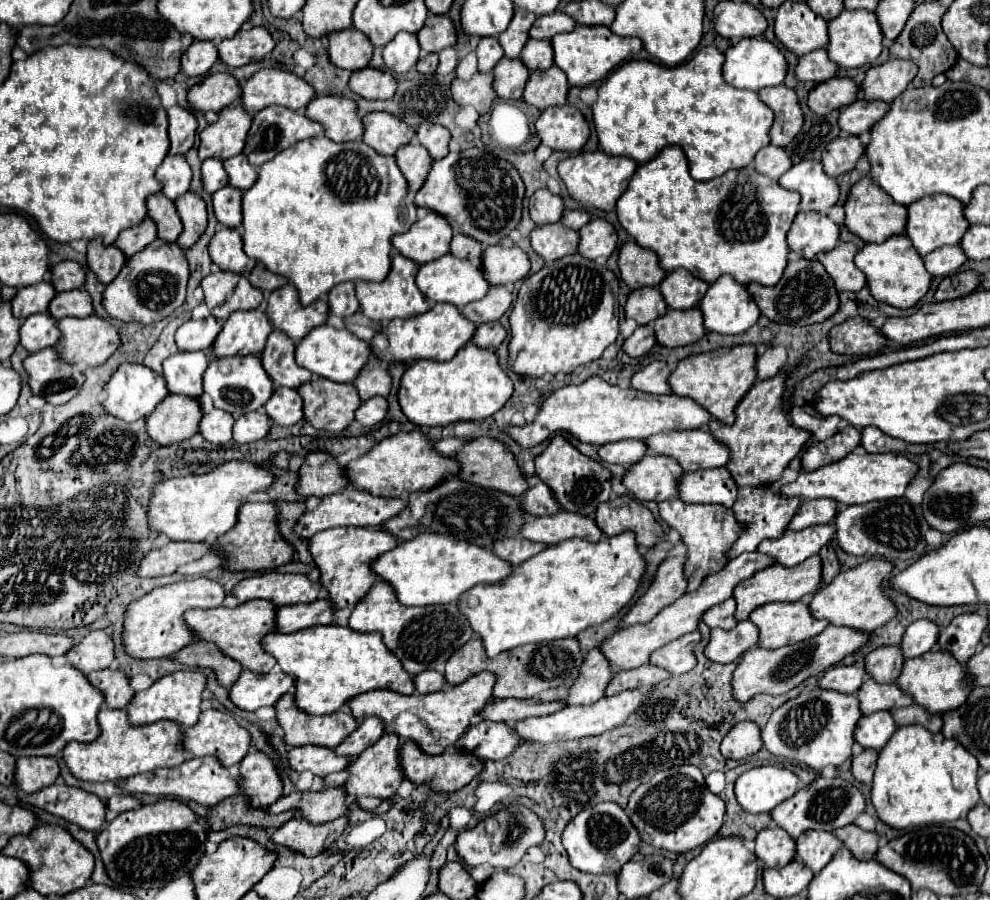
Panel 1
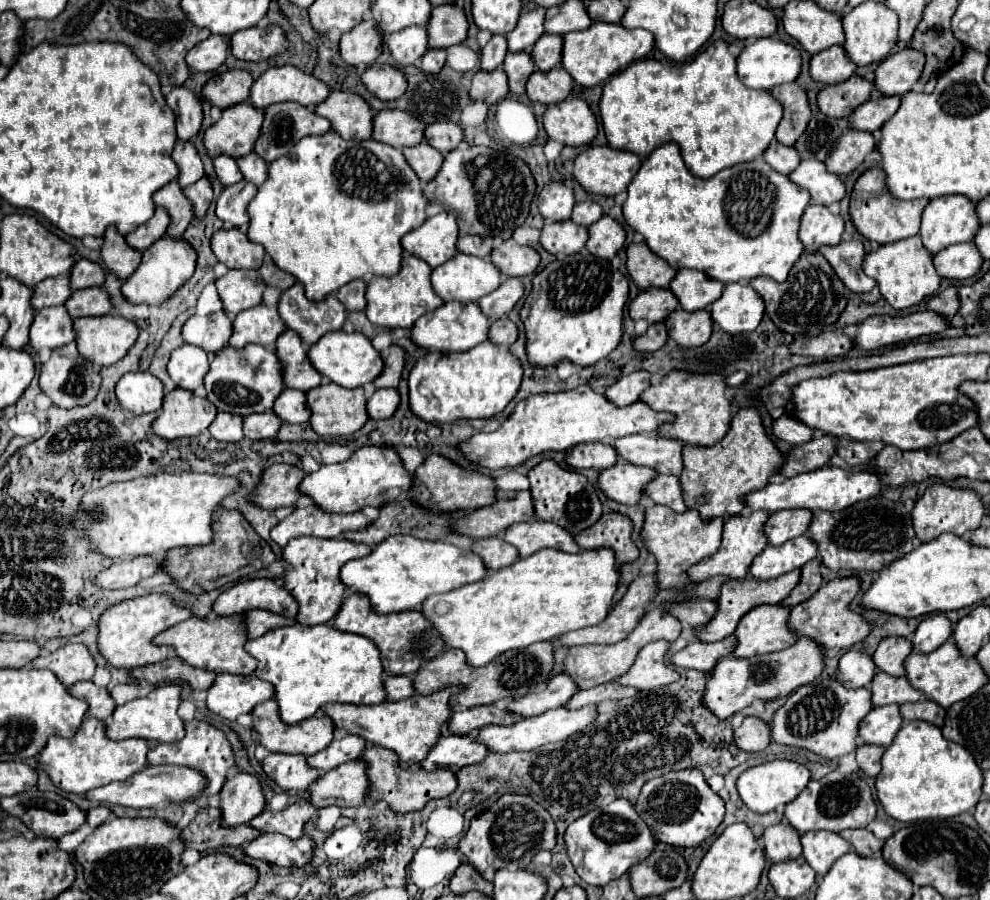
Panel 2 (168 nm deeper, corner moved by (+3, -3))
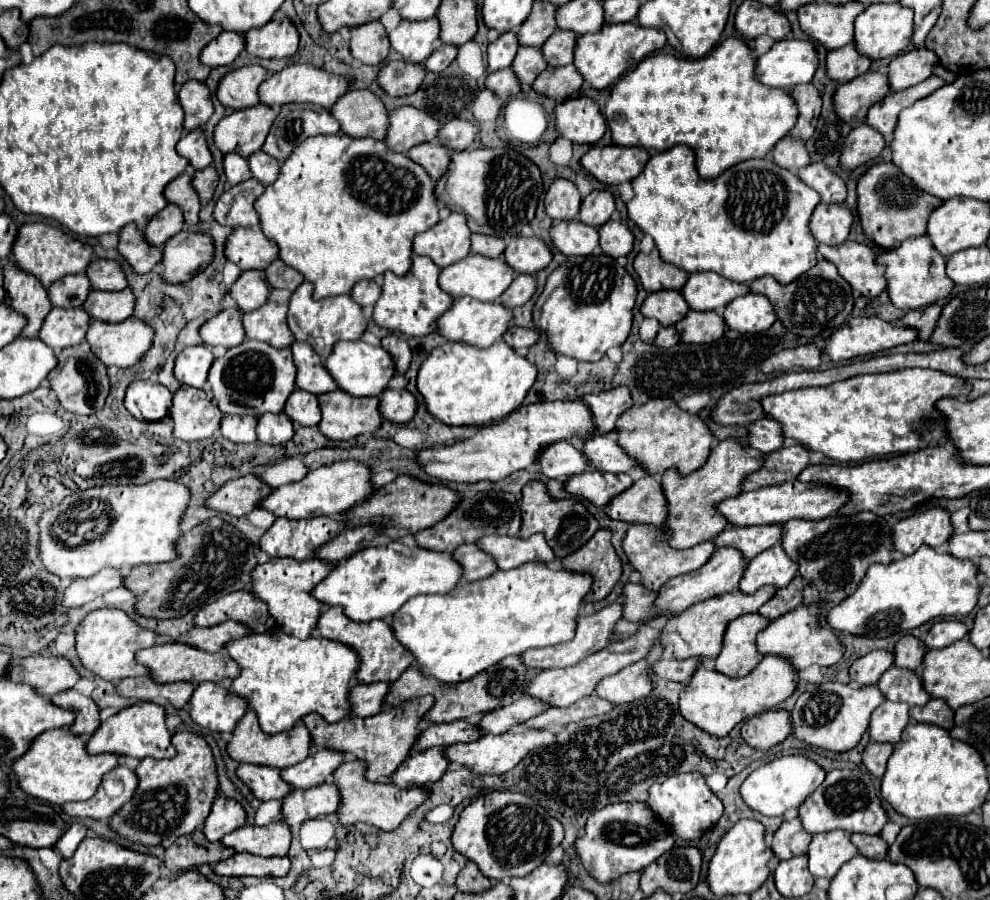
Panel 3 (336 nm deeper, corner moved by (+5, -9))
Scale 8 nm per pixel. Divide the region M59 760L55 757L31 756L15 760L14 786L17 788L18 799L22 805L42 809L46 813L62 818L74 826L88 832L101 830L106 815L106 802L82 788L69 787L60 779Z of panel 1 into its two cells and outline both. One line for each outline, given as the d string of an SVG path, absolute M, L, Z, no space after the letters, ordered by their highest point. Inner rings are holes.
M21 757L15 760L14 786L22 795L32 794L58 783L60 771L59 760L55 757Z
M63 781L43 787L32 794L19 794L22 805L42 809L88 832L101 830L106 815L106 802L82 788L69 787Z

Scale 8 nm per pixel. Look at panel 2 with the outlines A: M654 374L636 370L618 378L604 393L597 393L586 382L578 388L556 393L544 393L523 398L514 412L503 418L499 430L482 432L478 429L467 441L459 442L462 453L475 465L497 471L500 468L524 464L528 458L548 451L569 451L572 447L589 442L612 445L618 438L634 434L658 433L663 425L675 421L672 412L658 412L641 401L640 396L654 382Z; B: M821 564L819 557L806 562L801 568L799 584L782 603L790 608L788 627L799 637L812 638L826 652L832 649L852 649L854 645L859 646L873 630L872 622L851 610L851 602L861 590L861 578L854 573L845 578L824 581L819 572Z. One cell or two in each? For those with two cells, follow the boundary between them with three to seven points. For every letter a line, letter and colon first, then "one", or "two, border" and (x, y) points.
A: two, border (604, 393), (608, 399), (618, 406), (624, 406), (639, 399)
B: two, border (824, 581), (808, 598), (793, 605), (790, 609)

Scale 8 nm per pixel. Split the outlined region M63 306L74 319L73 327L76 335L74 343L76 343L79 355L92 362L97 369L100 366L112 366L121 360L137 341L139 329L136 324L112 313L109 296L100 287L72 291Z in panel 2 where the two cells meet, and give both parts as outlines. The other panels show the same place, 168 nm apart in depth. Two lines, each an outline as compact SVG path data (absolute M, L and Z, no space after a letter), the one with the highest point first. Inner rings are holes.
M100 287L72 291L63 306L72 319L97 317L112 313L109 296Z
M115 313L74 319L73 327L76 335L74 343L76 343L79 355L92 362L97 369L100 366L112 366L125 357L128 350L134 346L139 335L139 329L135 323L115 315Z

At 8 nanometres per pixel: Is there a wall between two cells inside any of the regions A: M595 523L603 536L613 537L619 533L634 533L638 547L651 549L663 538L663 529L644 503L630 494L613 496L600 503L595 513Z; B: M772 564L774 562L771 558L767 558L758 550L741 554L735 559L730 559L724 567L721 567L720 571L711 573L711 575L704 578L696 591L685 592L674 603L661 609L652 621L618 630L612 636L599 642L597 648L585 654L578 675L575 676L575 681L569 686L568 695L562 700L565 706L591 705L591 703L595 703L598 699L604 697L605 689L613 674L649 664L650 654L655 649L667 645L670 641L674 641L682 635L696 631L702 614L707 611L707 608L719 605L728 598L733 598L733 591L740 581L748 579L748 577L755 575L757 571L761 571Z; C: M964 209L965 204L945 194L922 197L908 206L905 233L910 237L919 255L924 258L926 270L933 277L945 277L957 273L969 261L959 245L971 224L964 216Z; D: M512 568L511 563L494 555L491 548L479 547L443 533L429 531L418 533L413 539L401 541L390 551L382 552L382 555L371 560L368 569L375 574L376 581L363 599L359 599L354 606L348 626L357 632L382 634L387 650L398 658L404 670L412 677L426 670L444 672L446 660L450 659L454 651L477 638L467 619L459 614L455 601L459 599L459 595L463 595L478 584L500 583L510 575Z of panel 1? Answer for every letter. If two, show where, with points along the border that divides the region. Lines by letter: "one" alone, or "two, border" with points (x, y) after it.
A: one
B: two, border (597, 647), (606, 660), (613, 673)
C: two, border (958, 244), (946, 244), (935, 248), (923, 257)
D: two, border (376, 577), (384, 581), (394, 597), (405, 606), (448, 602), (454, 604)

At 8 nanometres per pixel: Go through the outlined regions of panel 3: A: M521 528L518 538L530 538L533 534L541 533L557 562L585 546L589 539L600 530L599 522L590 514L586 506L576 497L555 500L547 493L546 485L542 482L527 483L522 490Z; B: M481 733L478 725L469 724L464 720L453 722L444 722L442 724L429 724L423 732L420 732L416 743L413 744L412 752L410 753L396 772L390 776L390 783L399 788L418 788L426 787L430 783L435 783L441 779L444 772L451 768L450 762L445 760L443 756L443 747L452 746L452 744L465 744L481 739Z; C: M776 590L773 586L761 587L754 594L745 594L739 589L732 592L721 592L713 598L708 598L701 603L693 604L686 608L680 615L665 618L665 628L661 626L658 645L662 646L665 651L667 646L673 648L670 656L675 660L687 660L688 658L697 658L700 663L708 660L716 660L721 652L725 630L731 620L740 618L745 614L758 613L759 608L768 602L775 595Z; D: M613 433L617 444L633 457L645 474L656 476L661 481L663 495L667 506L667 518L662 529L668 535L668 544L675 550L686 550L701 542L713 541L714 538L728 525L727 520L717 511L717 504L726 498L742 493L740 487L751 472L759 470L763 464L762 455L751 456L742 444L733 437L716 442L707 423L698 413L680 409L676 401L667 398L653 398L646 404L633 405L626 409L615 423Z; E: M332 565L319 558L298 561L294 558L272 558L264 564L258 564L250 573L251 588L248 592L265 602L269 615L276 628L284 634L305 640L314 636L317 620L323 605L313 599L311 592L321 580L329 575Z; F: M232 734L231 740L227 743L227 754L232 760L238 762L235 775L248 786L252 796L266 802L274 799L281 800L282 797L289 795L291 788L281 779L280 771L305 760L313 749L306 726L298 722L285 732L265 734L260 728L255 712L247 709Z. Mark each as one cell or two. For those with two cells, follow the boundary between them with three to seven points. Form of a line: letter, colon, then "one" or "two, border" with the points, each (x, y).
A: one
B: two, border (442, 747), (434, 746), (428, 749), (412, 751)
C: one
D: two, border (715, 441), (706, 460), (698, 468), (683, 476), (669, 468), (659, 478)
E: one
F: two, border (238, 763), (271, 765), (279, 771)

